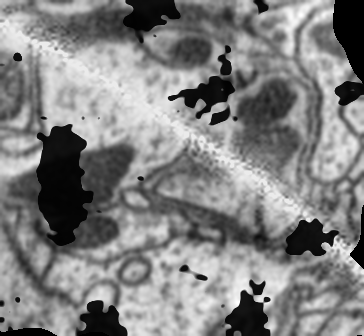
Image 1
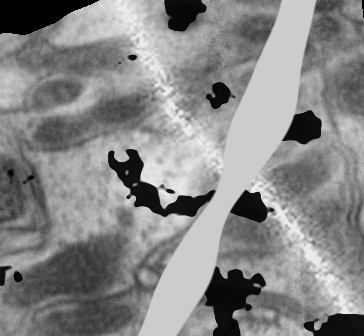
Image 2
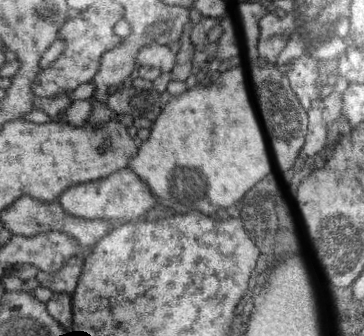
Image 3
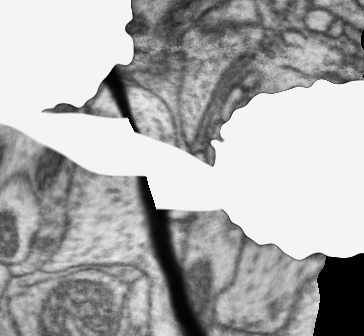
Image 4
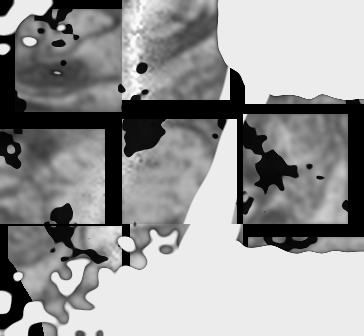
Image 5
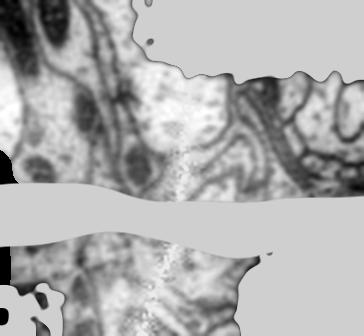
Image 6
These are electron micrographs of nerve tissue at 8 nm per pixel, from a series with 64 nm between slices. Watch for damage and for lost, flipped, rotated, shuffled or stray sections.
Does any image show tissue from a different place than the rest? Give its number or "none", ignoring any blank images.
3

